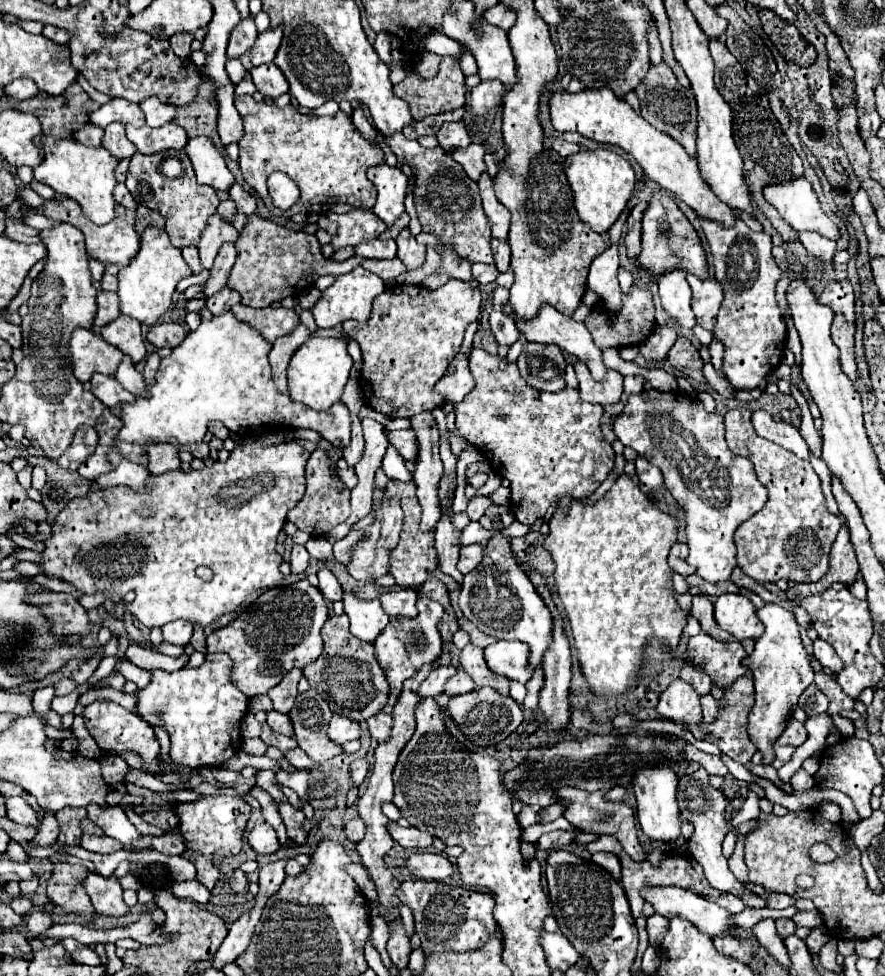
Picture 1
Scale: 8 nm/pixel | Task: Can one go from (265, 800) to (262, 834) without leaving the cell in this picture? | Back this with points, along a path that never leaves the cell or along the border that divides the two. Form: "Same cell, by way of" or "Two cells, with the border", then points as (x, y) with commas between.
Two cells, with the border (264, 822), (267, 822), (277, 832), (279, 843), (282, 846)

